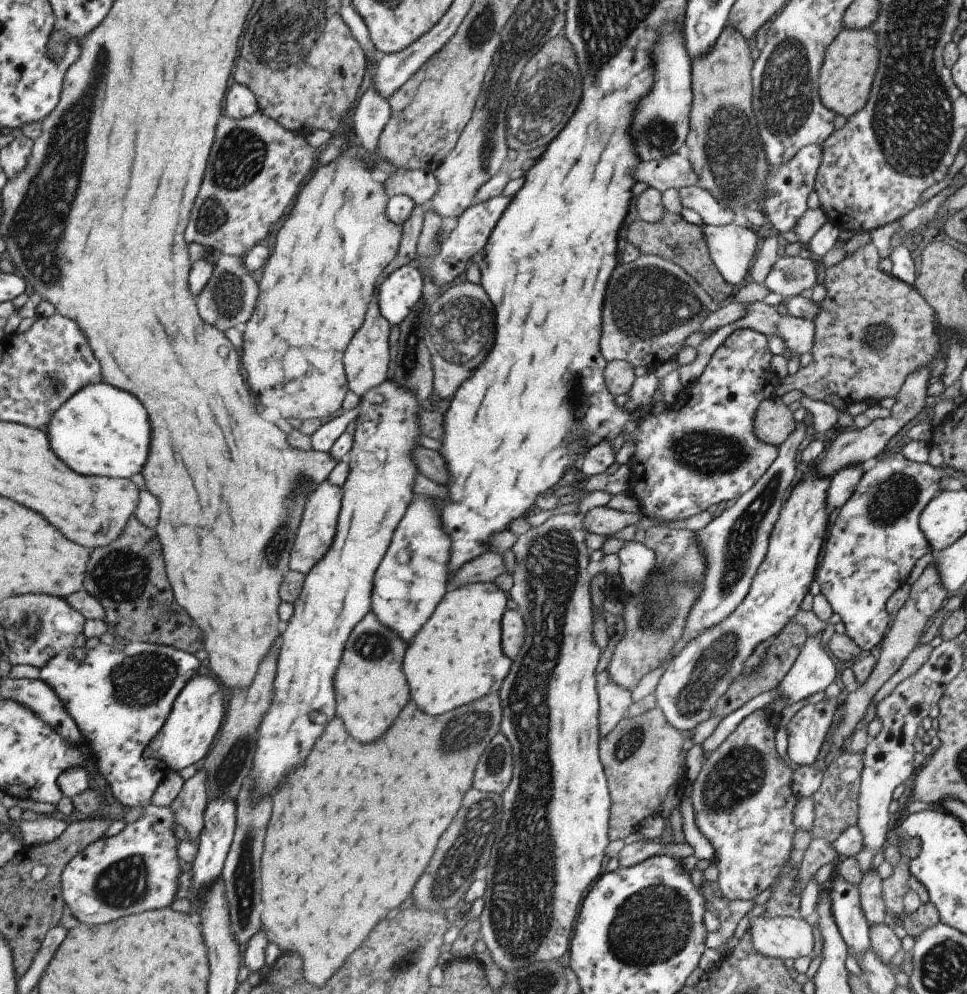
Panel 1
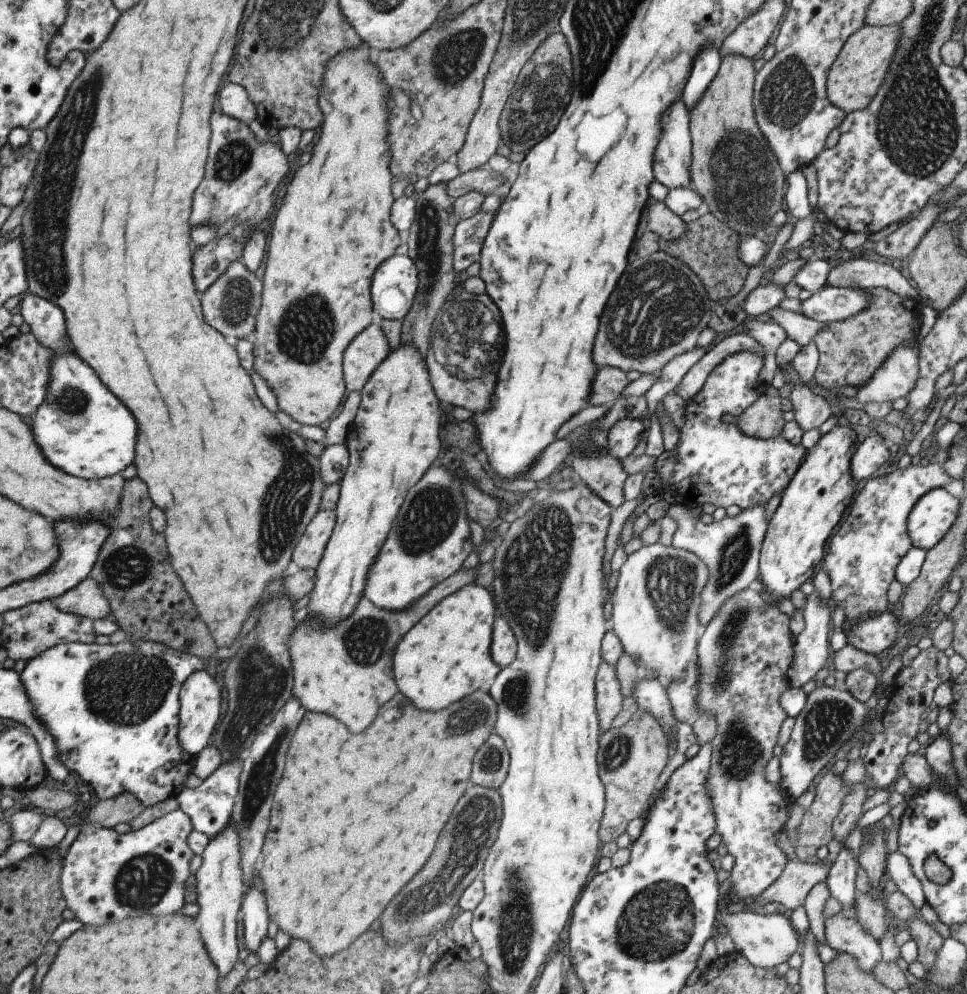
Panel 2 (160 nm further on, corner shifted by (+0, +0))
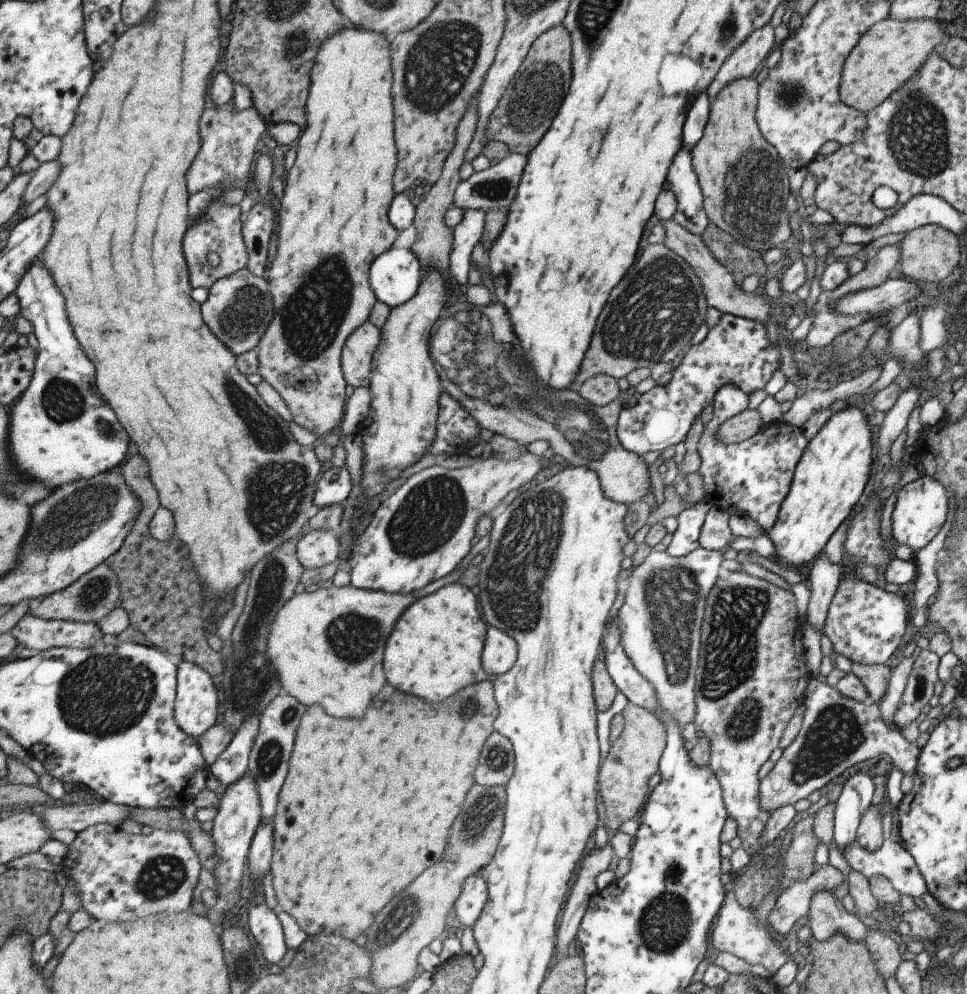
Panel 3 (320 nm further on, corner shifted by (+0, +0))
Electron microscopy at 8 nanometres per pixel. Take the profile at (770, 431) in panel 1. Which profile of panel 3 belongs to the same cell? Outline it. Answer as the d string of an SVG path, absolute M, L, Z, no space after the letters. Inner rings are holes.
M745 409L735 416L723 421L717 428L714 436L724 445L735 444L748 439L763 426L759 414L755 409Z

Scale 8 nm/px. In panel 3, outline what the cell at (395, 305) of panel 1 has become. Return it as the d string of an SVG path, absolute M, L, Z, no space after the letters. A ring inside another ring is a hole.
M389 248L368 268L371 292L389 308L397 307L418 289L422 270L413 251Z

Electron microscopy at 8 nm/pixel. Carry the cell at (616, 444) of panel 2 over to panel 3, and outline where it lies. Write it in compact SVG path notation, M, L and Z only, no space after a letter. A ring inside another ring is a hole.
M720 313L717 324L712 326L703 340L697 344L690 344L683 352L680 363L671 373L671 379L664 386L654 385L643 394L630 392L635 403L633 406L620 406L616 421L616 436L619 444L629 452L637 455L645 452L663 451L667 446L683 442L685 434L693 420L705 406L712 404L713 397L723 385L734 385L741 392L749 395L753 390L759 390L767 384L771 374L780 368L781 353L778 345L772 345L767 338L767 325L743 317L736 317L729 313Z

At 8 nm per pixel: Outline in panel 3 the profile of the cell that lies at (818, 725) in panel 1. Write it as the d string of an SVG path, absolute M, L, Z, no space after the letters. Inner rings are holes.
M814 678L806 684L802 703L804 715L797 736L782 750L780 758L758 782L758 801L765 812L770 813L807 798L813 790L823 788L853 764L879 754L887 754L891 764L897 766L904 775L913 774L919 749L916 744L906 742L899 731L888 729L877 705L866 706L851 700Z

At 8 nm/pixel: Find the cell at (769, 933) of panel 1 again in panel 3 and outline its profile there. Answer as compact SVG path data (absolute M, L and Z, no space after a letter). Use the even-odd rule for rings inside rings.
M725 890L722 907L715 915L708 932L709 949L718 950L718 952L729 952L737 958L742 958L749 964L761 964L767 972L766 978L771 978L786 961L786 944L784 939L775 939L768 926L761 926L753 917L753 913L742 907L731 894L730 890Z

